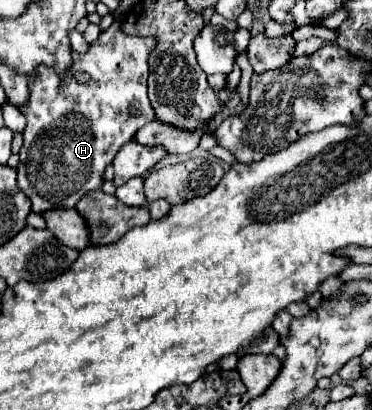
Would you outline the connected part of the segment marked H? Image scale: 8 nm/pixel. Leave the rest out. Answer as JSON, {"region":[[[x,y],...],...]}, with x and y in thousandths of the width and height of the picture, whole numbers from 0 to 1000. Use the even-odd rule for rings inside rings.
{"region":[[[312,39],[301,63],[274,83],[285,88],[269,102],[247,102],[226,132],[194,127],[194,171],[183,171],[172,190],[161,190],[134,161],[108,161],[108,171],[97,171],[97,190],[75,190],[75,244],[54,259],[70,283],[70,312],[65,351],[54,361],[48,454],[86,488],[86,512],[97,522],[140,507],[199,507],[231,468],[269,459],[280,444],[274,420],[306,390],[317,366],[355,341],[376,307],[414,293],[392,190],[398,137],[419,117],[419,93],[344,88],[323,78],[323,39]],[[215,171],[247,185],[237,205],[210,205],[199,195],[199,180]],[[344,263],[366,263],[366,278],[349,278]]]}

